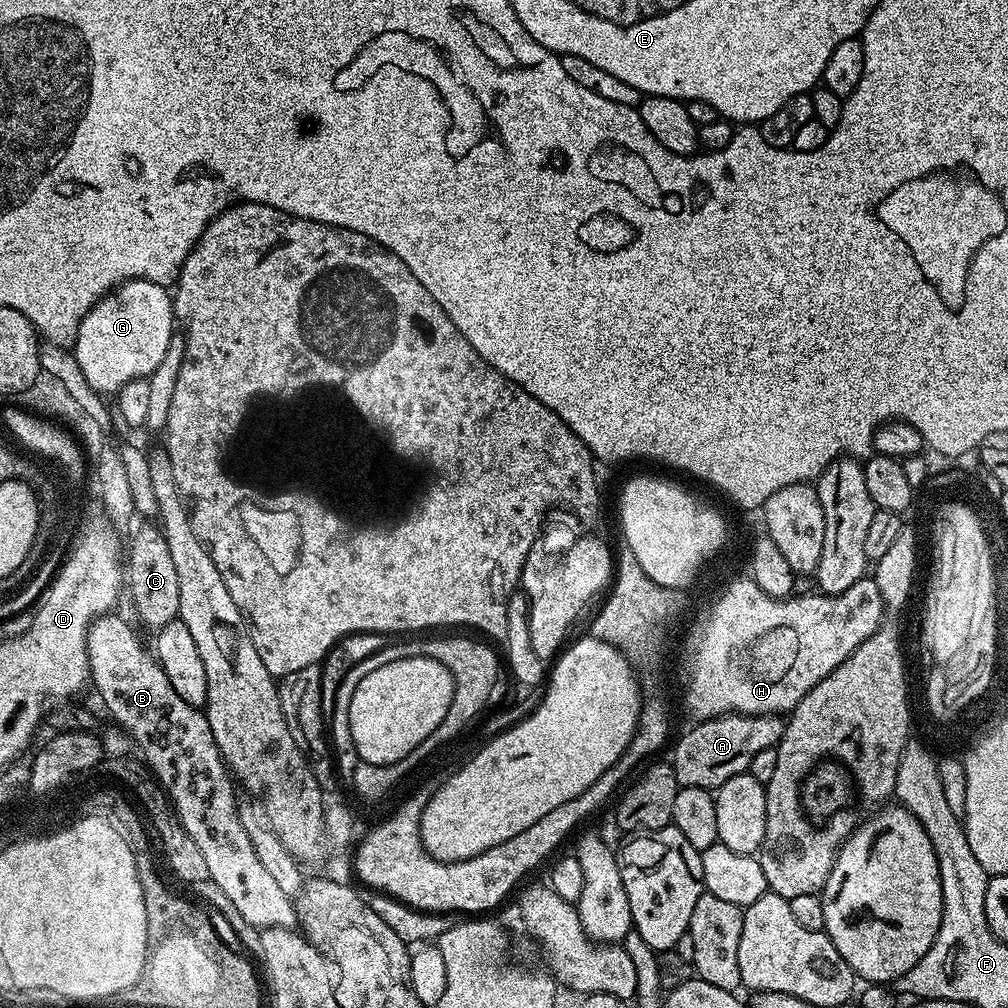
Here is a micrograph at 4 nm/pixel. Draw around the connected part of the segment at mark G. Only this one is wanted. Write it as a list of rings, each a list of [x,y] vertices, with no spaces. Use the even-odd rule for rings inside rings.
[[[128,280],[103,296],[82,318],[74,353],[86,382],[101,394],[115,394],[126,382],[142,380],[152,372],[174,343],[174,300],[169,289],[149,280]]]

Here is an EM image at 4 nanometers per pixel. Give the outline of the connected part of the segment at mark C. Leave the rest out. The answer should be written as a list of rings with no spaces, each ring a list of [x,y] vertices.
[[[152,522],[144,526],[133,534],[132,545],[126,548],[126,592],[132,595],[132,608],[137,618],[146,627],[159,630],[180,615],[178,573],[159,527]]]

